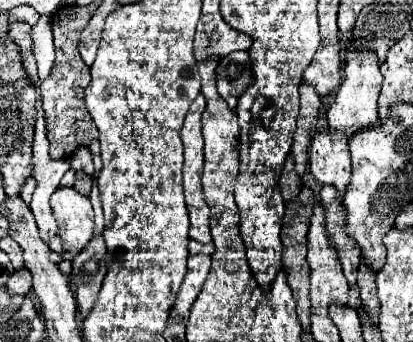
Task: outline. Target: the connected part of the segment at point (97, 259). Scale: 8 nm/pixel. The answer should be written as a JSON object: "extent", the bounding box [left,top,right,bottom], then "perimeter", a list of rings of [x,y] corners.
{"extent":[72,235,106,317],"perimeter":[[[96,235],[72,263],[72,277],[76,281],[76,297],[78,297],[82,317],[88,317],[96,301],[96,295],[102,287],[102,279],[106,275],[104,257],[106,257],[104,237]]]}

